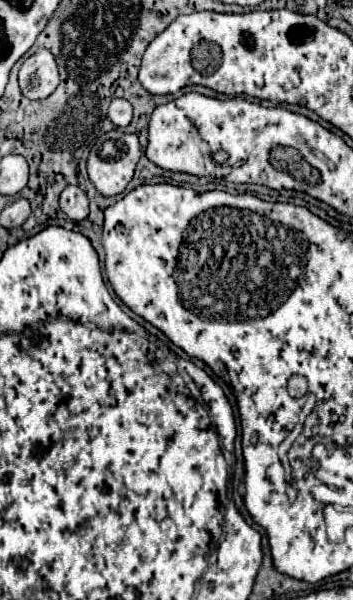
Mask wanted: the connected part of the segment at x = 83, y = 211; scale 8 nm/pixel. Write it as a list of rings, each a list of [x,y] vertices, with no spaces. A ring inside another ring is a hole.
[[[67,186],[61,192],[59,198],[59,208],[75,222],[81,222],[87,218],[89,214],[89,200],[85,196],[85,192],[79,186]]]

